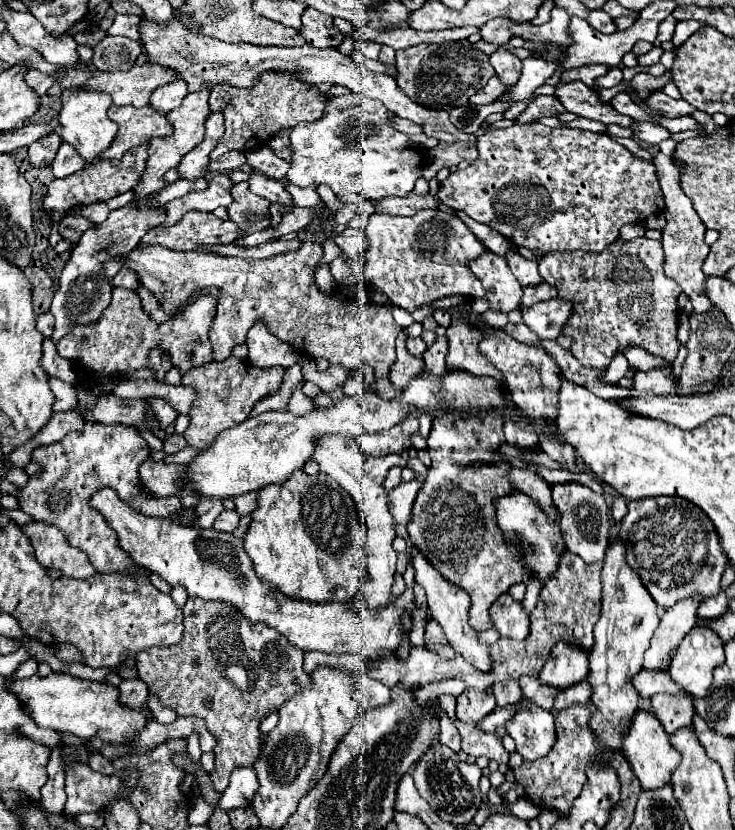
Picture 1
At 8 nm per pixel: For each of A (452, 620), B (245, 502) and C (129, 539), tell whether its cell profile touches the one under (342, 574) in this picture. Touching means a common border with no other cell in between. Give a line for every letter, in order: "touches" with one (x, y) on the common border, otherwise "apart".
A: apart
B: touches (256, 503)
C: touches (281, 589)

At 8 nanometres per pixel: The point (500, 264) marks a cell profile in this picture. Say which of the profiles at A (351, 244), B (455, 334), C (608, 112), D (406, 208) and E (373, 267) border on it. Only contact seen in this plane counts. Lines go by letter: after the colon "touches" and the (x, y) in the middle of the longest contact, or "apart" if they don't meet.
A: apart
B: apart
C: apart
D: apart
E: touches (475, 275)

